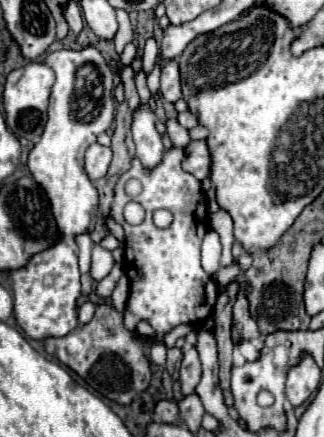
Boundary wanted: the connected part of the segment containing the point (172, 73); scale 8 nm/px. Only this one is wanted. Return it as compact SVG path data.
M169 60L161 68L161 96L167 102L177 102L181 98L181 82L179 82L177 60Z

